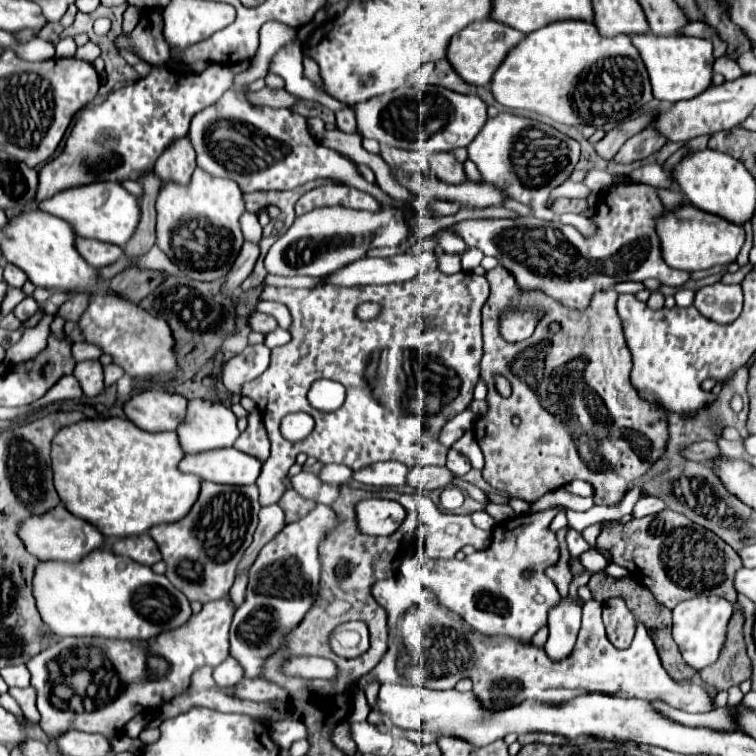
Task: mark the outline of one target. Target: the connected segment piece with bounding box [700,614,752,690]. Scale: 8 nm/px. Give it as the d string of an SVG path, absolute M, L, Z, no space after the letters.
M736 614L730 622L728 622L728 630L726 630L726 646L722 648L722 654L718 658L718 662L714 662L712 666L704 668L702 680L708 686L714 688L730 688L730 686L738 686L744 680L750 678L752 674L752 666L750 666L750 658L746 656L746 648L744 648L744 638L742 638L742 614Z

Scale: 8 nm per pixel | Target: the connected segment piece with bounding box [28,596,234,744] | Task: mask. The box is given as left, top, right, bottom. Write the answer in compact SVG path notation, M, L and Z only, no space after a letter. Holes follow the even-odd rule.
M230 596L204 604L202 612L192 614L186 626L178 630L168 630L166 634L158 634L148 642L122 642L110 638L60 638L50 648L42 650L28 662L28 670L32 674L32 686L38 690L38 712L42 714L40 728L46 732L50 742L58 734L66 730L80 730L80 732L98 732L106 738L118 736L128 720L136 714L146 712L148 708L160 708L164 702L172 700L178 692L188 688L190 676L200 666L218 666L222 664L230 650L228 650L228 630L234 616L234 608L230 606ZM52 656L72 656L66 658L66 664L58 664L52 668Z

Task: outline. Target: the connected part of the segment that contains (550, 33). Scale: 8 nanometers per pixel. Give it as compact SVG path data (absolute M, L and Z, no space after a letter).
M562 20L526 34L496 68L490 84L496 102L530 110L568 126L620 122L652 100L648 72L626 34L602 38L592 22Z

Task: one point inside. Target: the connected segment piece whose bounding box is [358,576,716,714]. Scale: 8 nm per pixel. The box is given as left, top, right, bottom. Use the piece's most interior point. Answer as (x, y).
(504, 672)

